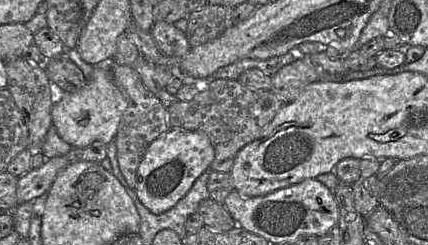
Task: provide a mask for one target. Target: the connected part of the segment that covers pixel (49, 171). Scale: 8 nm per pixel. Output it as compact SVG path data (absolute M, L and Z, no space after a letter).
M56 156L48 159L42 167L32 169L18 177L16 190L18 203L23 204L48 193L57 175L70 163L66 156Z

